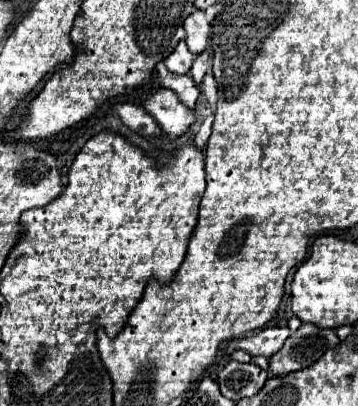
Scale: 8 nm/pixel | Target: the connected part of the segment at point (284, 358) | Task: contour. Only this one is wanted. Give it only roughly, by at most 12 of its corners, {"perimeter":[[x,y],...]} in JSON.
{"perimeter":[[303,324],[269,358],[273,374],[317,362],[341,344],[335,330]]}

